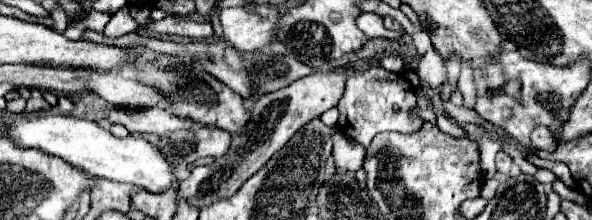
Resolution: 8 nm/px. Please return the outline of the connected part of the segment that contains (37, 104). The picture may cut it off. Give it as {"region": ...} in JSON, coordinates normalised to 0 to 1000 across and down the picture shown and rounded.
{"region":[[[54,405],[54,441],[47,450],[44,468],[44,514],[54,514],[54,505],[84,505],[88,486],[78,468],[78,450],[71,441],[71,414],[64,405]]]}

